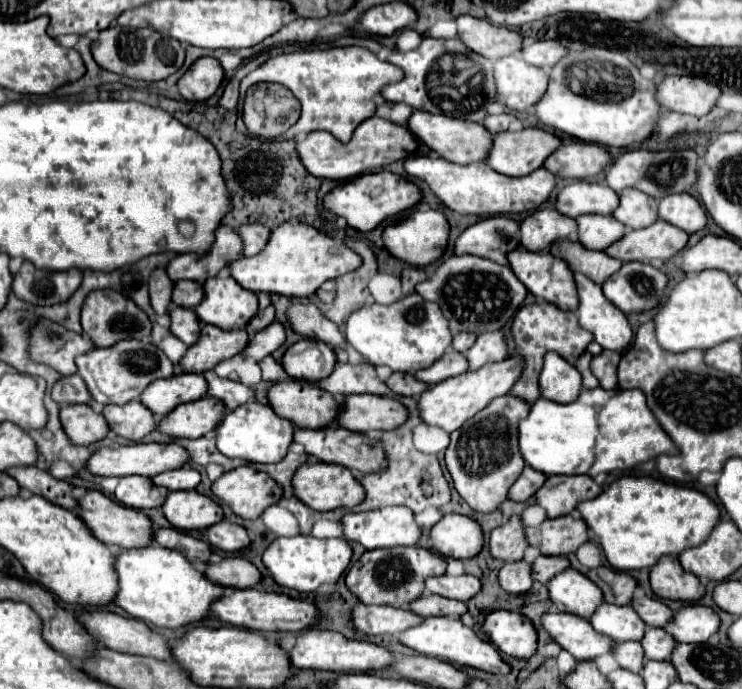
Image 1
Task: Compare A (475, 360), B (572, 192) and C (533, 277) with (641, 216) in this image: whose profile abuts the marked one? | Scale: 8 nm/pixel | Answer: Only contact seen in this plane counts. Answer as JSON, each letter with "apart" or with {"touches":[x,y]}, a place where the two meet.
{"A":"apart","B":{"touches":[616,204]},"C":"apart"}

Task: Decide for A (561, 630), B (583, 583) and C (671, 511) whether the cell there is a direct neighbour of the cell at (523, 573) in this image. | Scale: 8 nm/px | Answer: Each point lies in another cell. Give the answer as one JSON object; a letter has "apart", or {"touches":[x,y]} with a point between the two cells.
{"A":"apart","B":"apart","C":"apart"}

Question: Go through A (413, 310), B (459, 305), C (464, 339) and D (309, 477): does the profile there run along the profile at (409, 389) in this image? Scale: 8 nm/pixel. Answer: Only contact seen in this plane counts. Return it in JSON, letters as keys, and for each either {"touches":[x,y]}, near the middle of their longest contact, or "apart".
{"A":{"touches":[402,371]},"B":"apart","C":"apart","D":"apart"}

